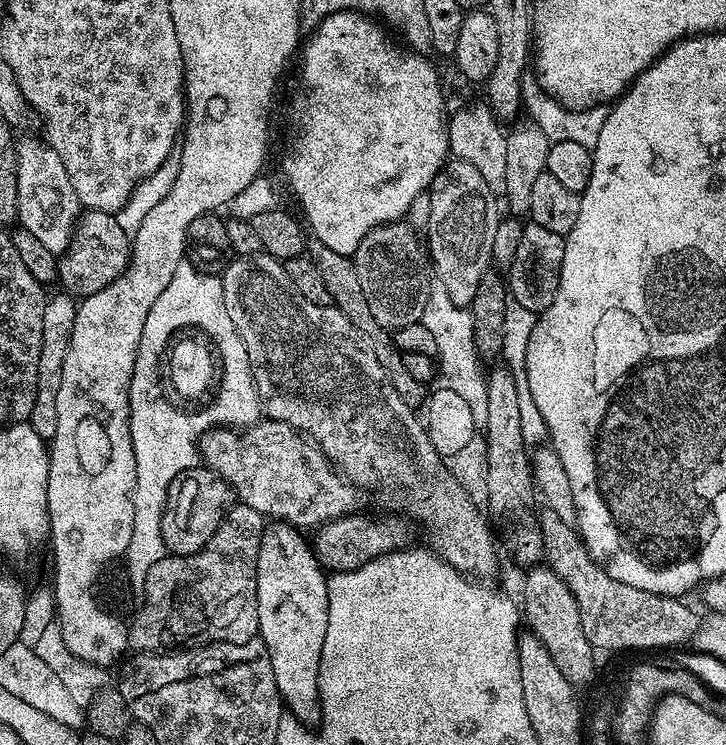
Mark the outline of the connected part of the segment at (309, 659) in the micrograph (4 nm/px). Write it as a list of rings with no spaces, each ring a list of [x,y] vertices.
[[[283,522],[269,523],[264,529],[256,571],[258,639],[270,654],[274,682],[285,709],[302,723],[316,726],[320,722],[318,674],[322,642],[326,642],[328,576],[304,536],[301,529]]]

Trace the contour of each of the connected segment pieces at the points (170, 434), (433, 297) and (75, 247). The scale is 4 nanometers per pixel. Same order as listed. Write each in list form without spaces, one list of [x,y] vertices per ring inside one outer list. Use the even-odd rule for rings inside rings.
[[[191,262],[180,264],[178,270],[174,270],[174,278],[170,278],[170,286],[166,286],[166,290],[158,294],[158,302],[150,306],[146,326],[142,326],[142,342],[138,342],[138,358],[134,358],[134,374],[130,378],[128,395],[130,438],[134,442],[136,467],[134,526],[137,530],[151,530],[156,526],[157,518],[162,518],[164,513],[174,478],[201,463],[198,441],[205,432],[221,426],[244,430],[255,425],[262,416],[260,395],[250,370],[250,358],[246,354],[246,346],[242,346],[242,338],[238,338],[238,330],[234,330],[234,322],[230,322],[230,314],[226,314],[220,276],[204,272],[199,272]],[[176,324],[204,324],[204,328],[208,328],[208,332],[220,340],[220,348],[224,348],[224,357],[228,360],[228,380],[224,380],[224,396],[220,396],[220,404],[216,404],[212,412],[207,412],[203,407],[197,414],[179,412],[174,405],[164,404],[160,397],[160,347]]]
[[[433,279],[428,285],[426,310],[423,321],[435,339],[437,352],[434,355],[438,361],[438,372],[443,383],[453,388],[470,406],[474,418],[482,422],[486,418],[486,386],[488,385],[485,365],[482,363],[476,343],[474,342],[474,322],[472,313],[467,307],[457,306],[446,294],[446,286],[441,280]]]
[[[85,211],[78,221],[76,233],[67,252],[58,260],[58,284],[67,295],[83,298],[106,290],[110,282],[128,269],[130,257],[130,236],[118,226],[115,215],[110,212]]]

